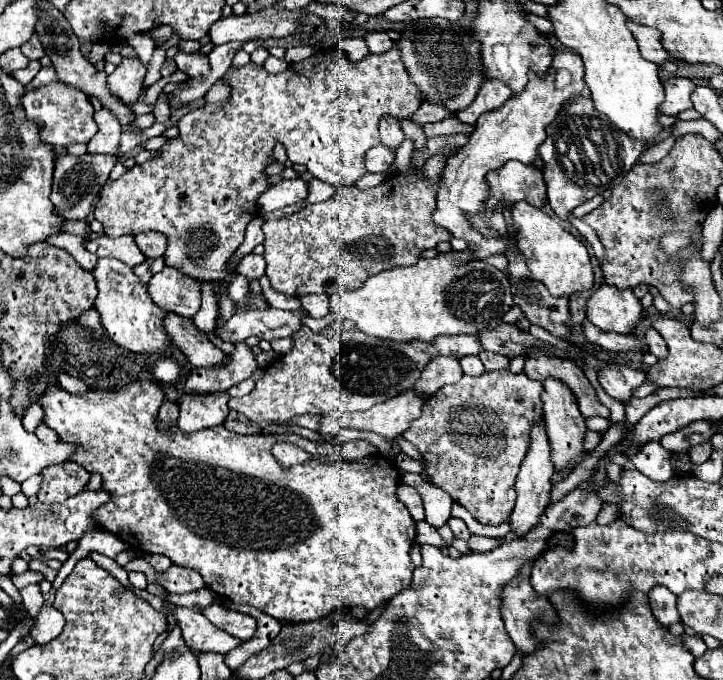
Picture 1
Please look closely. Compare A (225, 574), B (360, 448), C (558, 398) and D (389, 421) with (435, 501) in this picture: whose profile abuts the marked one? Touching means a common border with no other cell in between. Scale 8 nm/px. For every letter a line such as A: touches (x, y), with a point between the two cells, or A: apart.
A: touches (398, 474)
B: apart
C: apart
D: apart

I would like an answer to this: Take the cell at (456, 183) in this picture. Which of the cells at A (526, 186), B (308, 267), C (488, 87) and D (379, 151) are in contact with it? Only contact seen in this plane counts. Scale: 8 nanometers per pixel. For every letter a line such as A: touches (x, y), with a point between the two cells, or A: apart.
A: touches (487, 199)
B: touches (432, 215)
C: touches (492, 109)
D: apart

